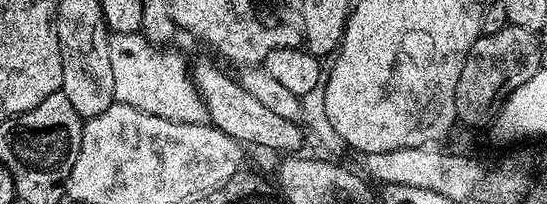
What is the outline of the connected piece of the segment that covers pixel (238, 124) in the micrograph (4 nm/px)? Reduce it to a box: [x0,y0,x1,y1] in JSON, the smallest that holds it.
[192,61,303,155]

